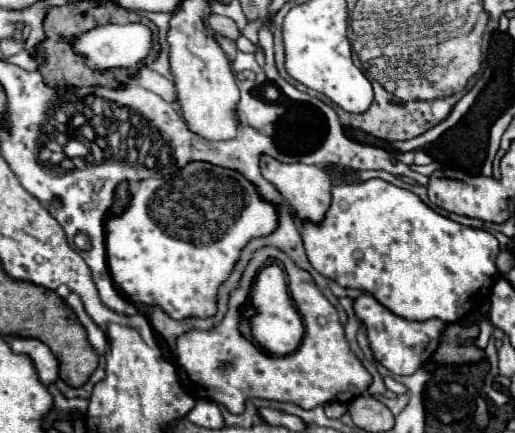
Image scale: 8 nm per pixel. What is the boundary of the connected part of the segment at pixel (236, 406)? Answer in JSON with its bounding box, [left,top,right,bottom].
[177,247,371,415]

